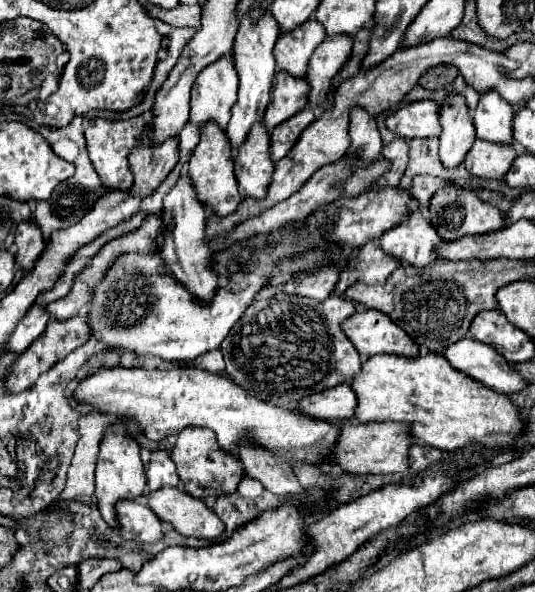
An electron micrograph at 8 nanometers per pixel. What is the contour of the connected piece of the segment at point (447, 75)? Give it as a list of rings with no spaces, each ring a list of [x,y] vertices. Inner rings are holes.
[[[438,66],[428,70],[422,78],[420,84],[428,90],[436,90],[436,88],[446,88],[448,84],[452,84],[452,80],[458,76],[458,70],[454,66]]]

